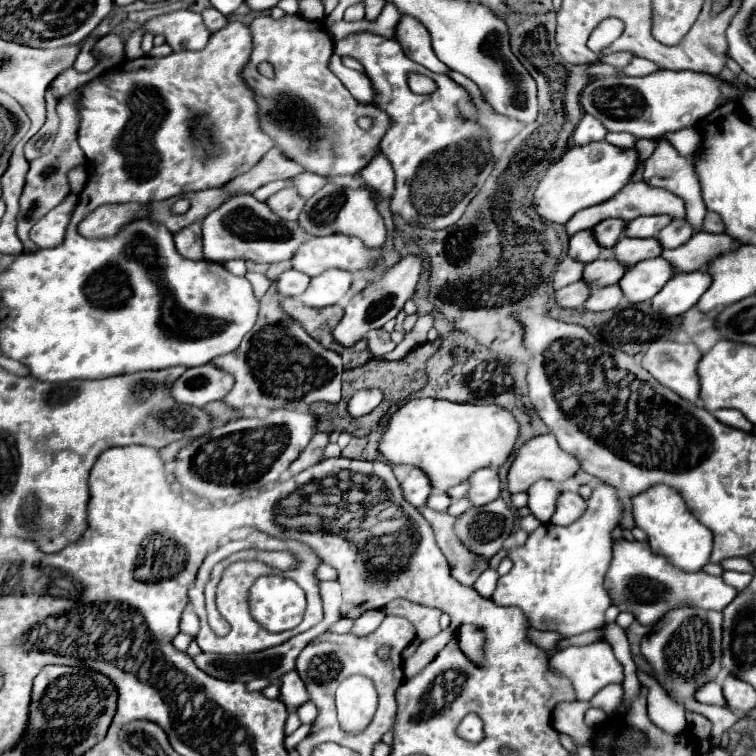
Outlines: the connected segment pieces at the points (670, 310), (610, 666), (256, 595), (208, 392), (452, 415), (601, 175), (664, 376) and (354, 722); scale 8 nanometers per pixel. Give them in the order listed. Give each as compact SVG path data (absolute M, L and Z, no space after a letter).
M702 270L692 274L674 274L652 298L652 308L660 316L680 316L700 300L710 282L710 276Z
M598 640L586 646L570 646L560 650L548 658L548 668L554 674L560 674L572 682L578 700L592 700L604 686L608 684L622 684L624 682L624 668L616 660L612 646L606 640Z
M278 574L262 576L250 588L248 610L250 610L250 616L256 622L260 622L260 626L264 630L268 630L268 632L292 630L302 622L302 616L304 616L304 610L306 610L304 590L296 582L292 582L292 580L284 578L284 576L278 576Z
M212 364L188 368L172 386L170 394L178 404L206 406L208 402L222 400L232 388L232 376L214 368Z
M438 398L408 400L388 420L378 440L378 450L390 464L408 464L420 468L436 492L464 482L468 474L480 468L502 466L518 438L514 416L494 404L456 404Z
M590 142L586 146L568 148L560 160L550 164L534 190L532 210L550 224L566 224L578 210L600 204L624 188L636 170L638 152L622 150L604 142Z
M656 342L642 358L642 368L648 370L662 386L698 402L698 378L696 364L702 352L694 342Z
M364 676L346 678L336 690L336 710L340 728L348 734L360 734L372 722L378 706L374 684Z

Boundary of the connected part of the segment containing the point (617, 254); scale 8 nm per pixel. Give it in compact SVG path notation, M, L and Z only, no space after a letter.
M622 236L610 250L606 250L606 254L614 260L618 260L624 266L634 266L642 260L650 260L650 258L658 258L662 254L660 244L656 242L656 238L626 238Z

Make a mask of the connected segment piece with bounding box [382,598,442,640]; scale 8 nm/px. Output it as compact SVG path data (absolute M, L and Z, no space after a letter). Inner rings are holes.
M396 598L392 602L388 602L384 608L382 608L386 614L392 614L392 616L404 616L416 628L418 632L418 638L420 640L426 640L426 638L432 638L440 632L440 616L442 611L437 608L430 608L422 606L416 603L411 603L408 600L402 598Z

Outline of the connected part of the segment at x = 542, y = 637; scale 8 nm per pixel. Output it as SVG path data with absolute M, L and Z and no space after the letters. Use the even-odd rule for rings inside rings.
M532 630L532 632L530 632L530 640L532 640L538 648L542 648L542 650L546 650L546 652L554 652L554 646L556 646L556 642L558 642L560 638L562 638L560 634L552 634L552 632L538 632L538 630Z

